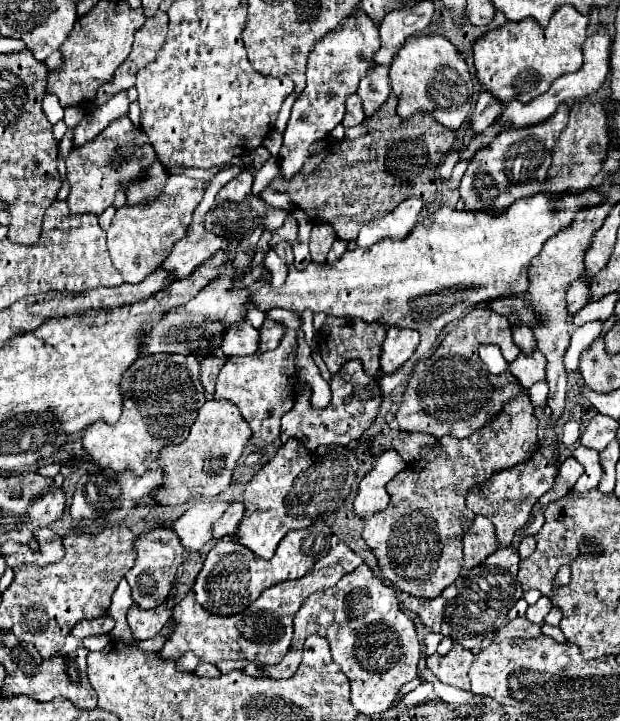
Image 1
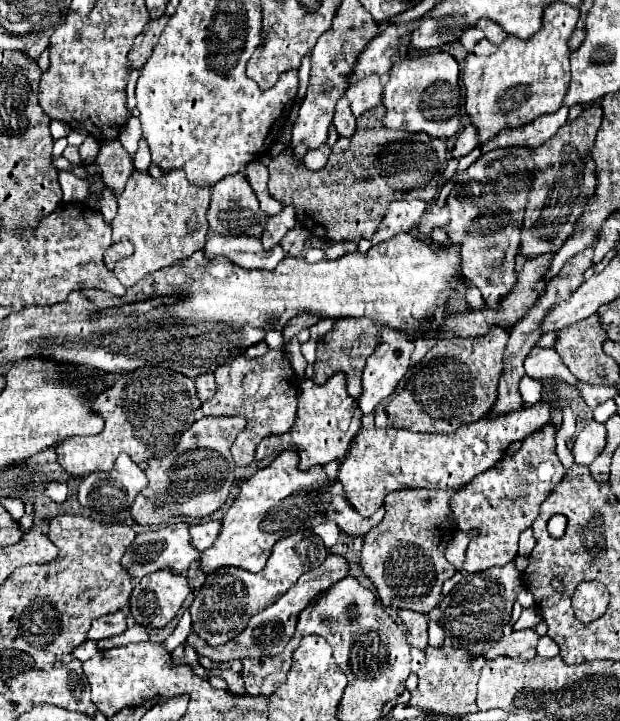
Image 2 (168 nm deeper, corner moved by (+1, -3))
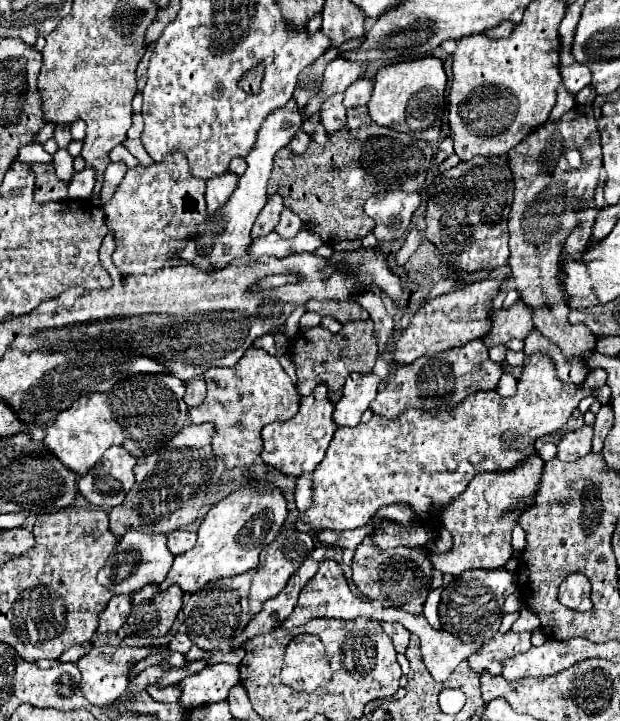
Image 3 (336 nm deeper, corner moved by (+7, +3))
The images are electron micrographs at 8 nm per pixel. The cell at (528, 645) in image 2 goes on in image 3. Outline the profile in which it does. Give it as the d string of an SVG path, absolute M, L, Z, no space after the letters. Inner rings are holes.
M506 632L502 636L496 636L468 658L468 666L476 672L490 672L490 674L500 674L502 672L502 662L520 654L528 652L530 648L530 632Z

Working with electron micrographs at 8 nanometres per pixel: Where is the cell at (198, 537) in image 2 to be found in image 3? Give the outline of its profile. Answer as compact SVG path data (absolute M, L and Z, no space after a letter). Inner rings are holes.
M176 530L176 532L170 532L168 534L168 550L178 556L190 548L194 548L196 544L196 534L194 532L188 532L188 530Z

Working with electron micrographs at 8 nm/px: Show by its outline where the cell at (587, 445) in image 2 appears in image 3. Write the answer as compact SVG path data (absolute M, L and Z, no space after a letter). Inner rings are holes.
M582 426L580 430L570 432L560 440L556 458L564 462L572 462L586 456L590 450L592 450L592 428Z

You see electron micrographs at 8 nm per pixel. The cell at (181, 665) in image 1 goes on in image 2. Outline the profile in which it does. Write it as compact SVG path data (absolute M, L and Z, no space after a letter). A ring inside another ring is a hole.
M182 644L172 652L172 662L174 664L190 664L190 666L194 666L194 664L198 664L198 654L194 652L192 646Z

